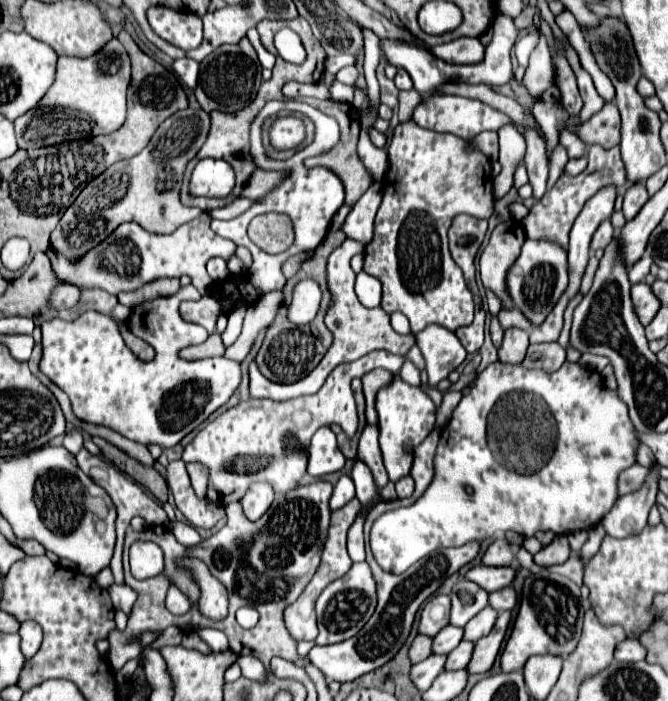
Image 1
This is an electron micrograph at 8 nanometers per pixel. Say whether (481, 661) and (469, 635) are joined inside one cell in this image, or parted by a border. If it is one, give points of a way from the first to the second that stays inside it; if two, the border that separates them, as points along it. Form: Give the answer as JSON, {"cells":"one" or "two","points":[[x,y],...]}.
{"cells":"two","points":[[474,644],[481,637],[485,637],[485,635],[491,632],[497,620],[498,612]]}

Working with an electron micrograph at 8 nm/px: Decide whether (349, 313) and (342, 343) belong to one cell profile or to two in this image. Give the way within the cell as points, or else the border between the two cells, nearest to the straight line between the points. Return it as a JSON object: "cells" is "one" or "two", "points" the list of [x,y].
{"cells":"one","points":[[346,329]]}

